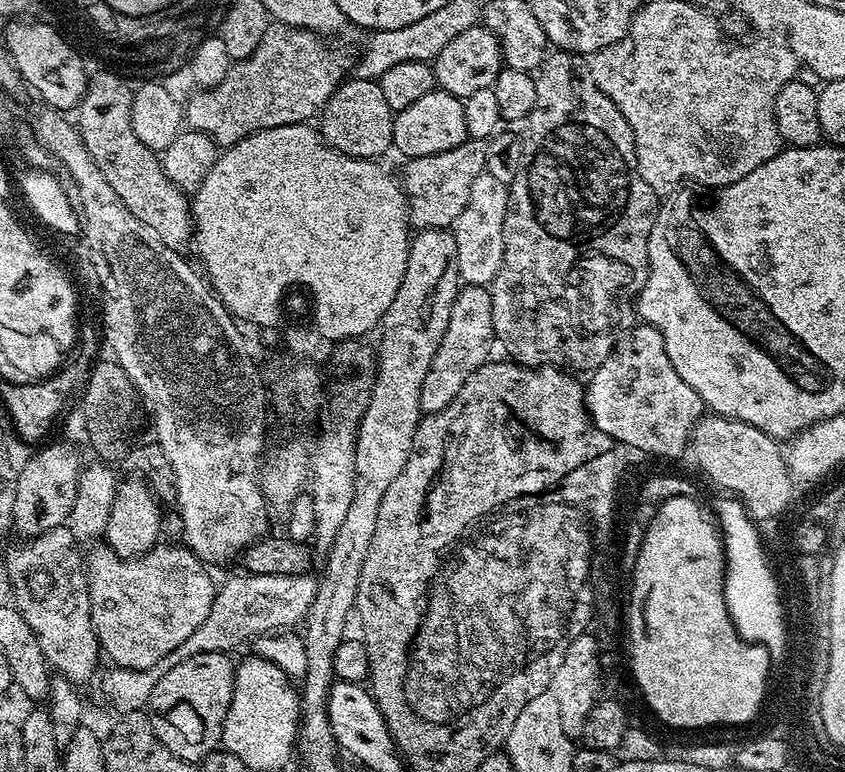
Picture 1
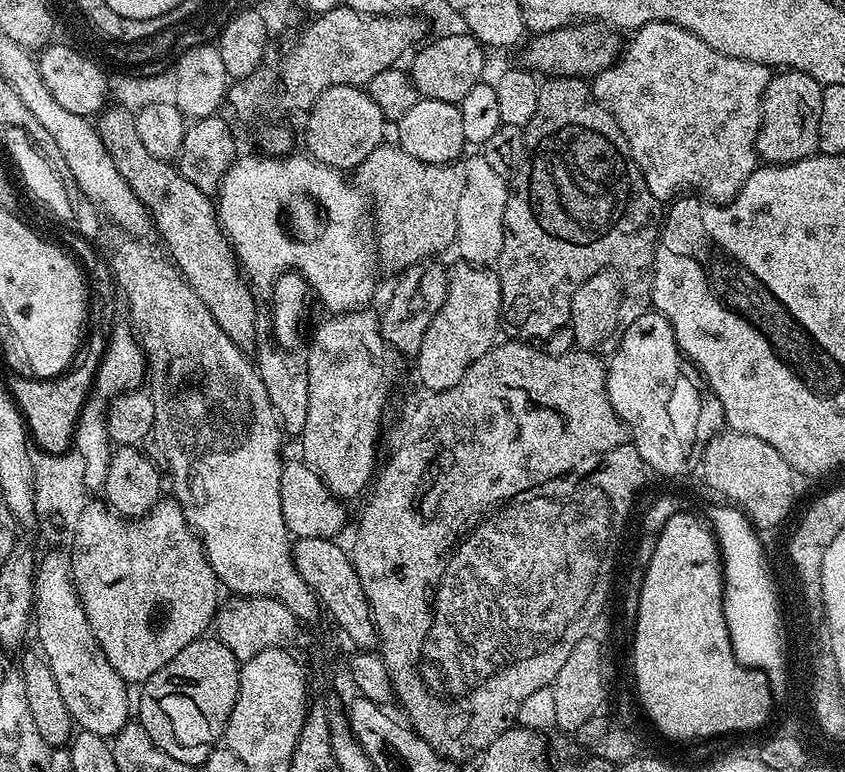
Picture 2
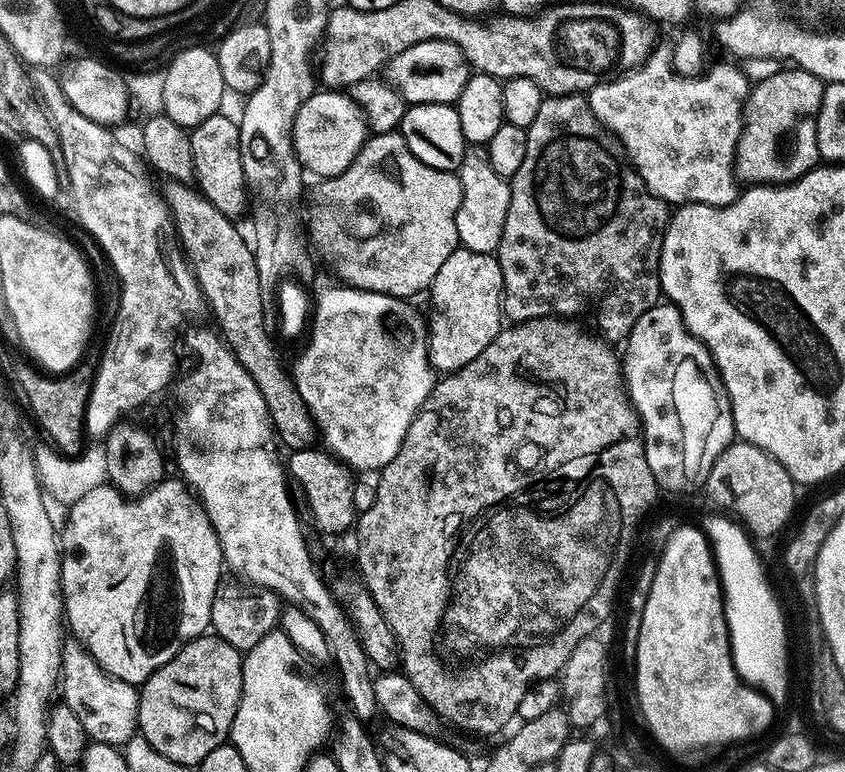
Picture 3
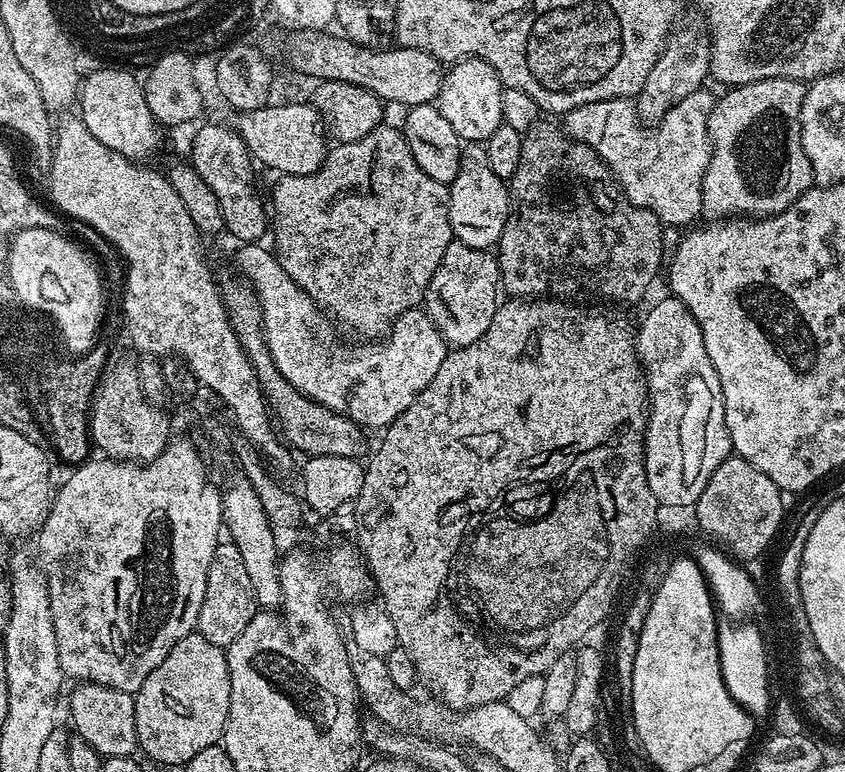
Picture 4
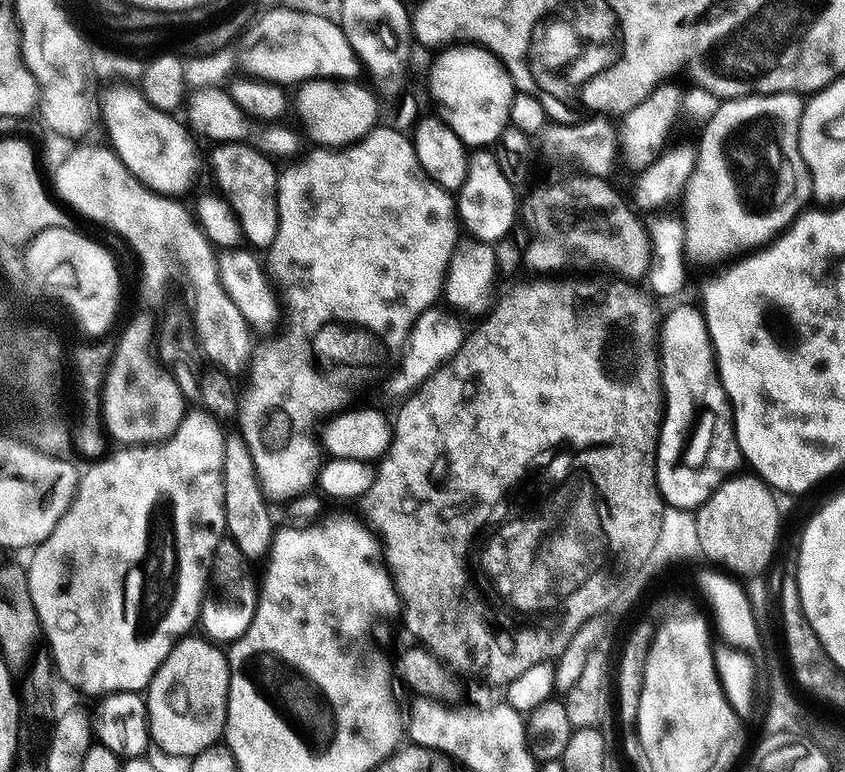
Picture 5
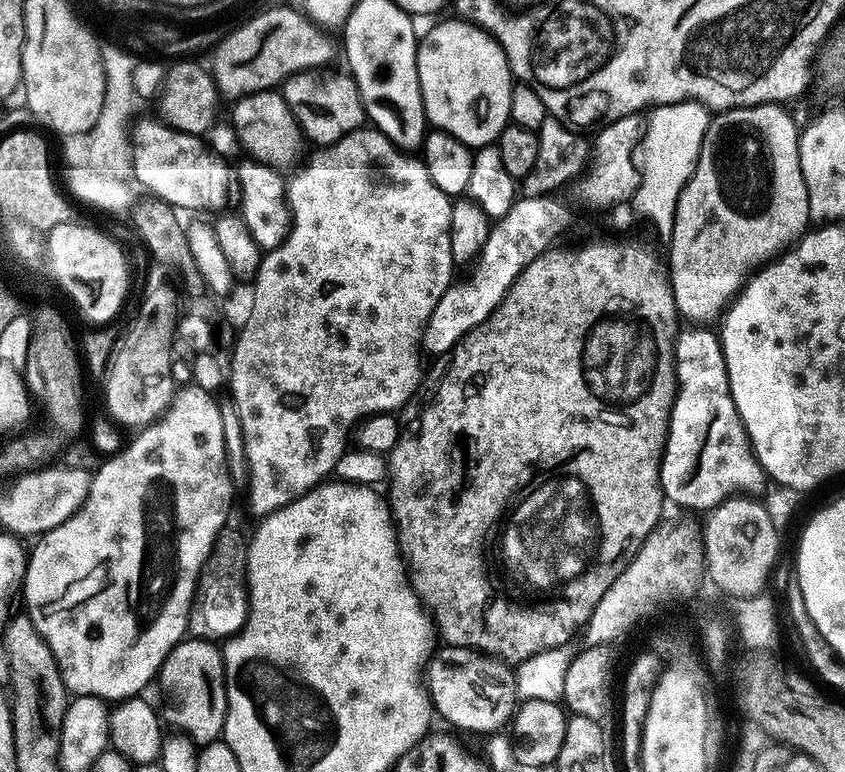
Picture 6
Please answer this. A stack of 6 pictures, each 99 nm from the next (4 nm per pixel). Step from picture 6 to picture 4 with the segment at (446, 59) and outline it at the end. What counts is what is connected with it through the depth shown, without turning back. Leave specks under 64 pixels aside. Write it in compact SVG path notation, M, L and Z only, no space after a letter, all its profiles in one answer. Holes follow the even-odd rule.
M460 58L452 66L452 69L450 67L447 69L441 86L438 97L439 110L446 120L454 126L454 130L460 135L461 141L480 140L480 142L486 142L490 138L490 134L494 134L494 130L498 130L498 126L504 123L502 118L502 94L504 93L505 85L500 83L499 74L484 60Z

